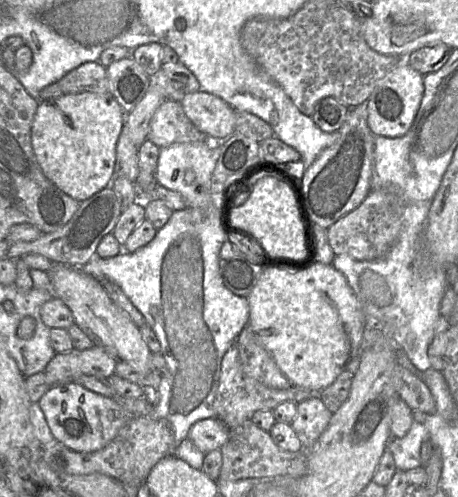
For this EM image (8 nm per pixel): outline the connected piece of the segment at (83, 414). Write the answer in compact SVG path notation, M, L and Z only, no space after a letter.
M77 382L51 386L38 404L53 437L77 452L88 453L104 448L133 417L114 399L93 392Z

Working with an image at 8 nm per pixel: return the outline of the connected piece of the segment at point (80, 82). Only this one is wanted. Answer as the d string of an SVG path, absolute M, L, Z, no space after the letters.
M98 61L86 62L58 81L63 94L110 93L107 69Z

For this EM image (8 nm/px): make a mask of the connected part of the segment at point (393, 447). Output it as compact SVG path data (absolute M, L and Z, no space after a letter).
M413 420L402 438L391 438L387 444L394 457L397 470L408 471L421 465L421 445L429 441L423 424Z

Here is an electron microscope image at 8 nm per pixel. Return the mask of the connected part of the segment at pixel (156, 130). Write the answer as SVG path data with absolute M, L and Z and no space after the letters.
M167 99L153 115L147 138L159 148L209 139L187 118L180 102Z

